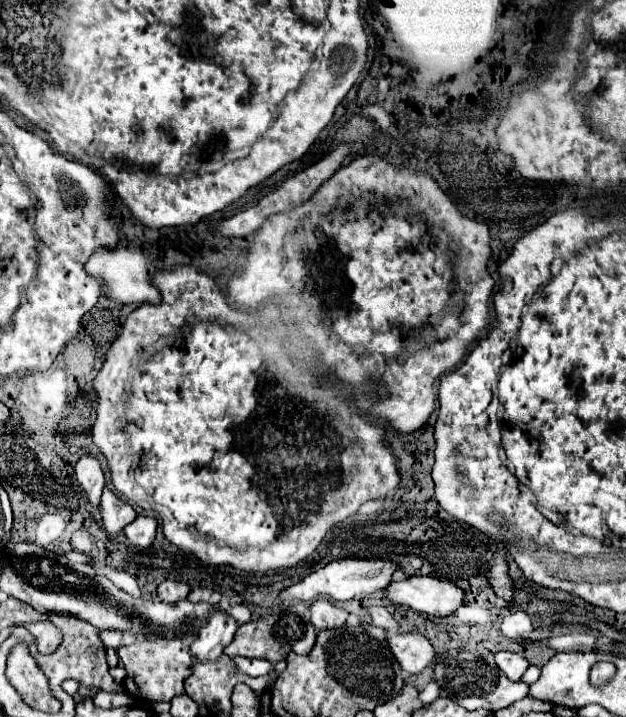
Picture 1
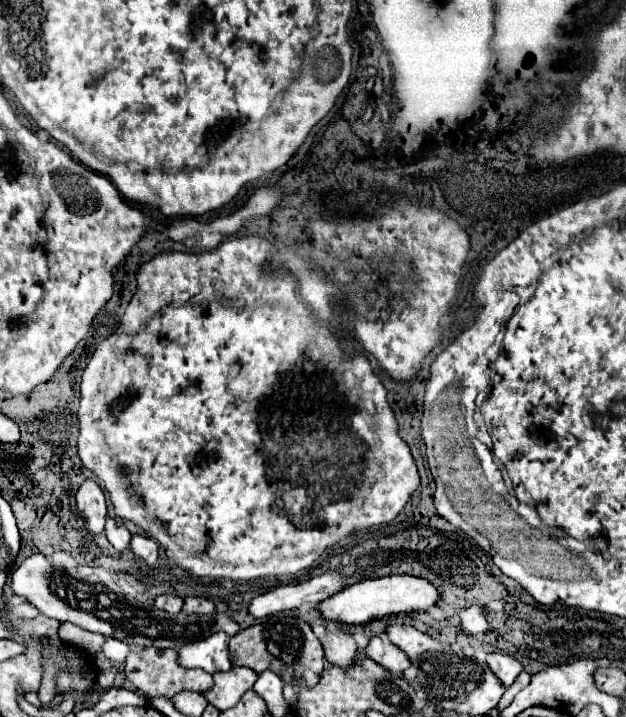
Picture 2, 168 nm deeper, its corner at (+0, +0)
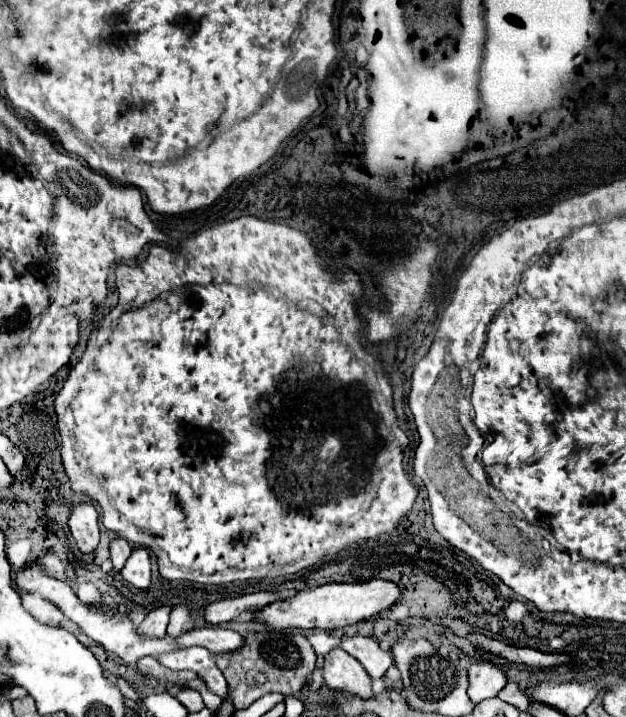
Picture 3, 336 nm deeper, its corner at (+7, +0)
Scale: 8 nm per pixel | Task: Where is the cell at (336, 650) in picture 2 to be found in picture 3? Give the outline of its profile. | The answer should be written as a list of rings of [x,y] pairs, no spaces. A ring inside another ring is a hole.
[[[332,649],[324,661],[324,681],[332,691],[354,695],[360,699],[372,699],[372,679],[364,667],[348,655],[344,649]]]

